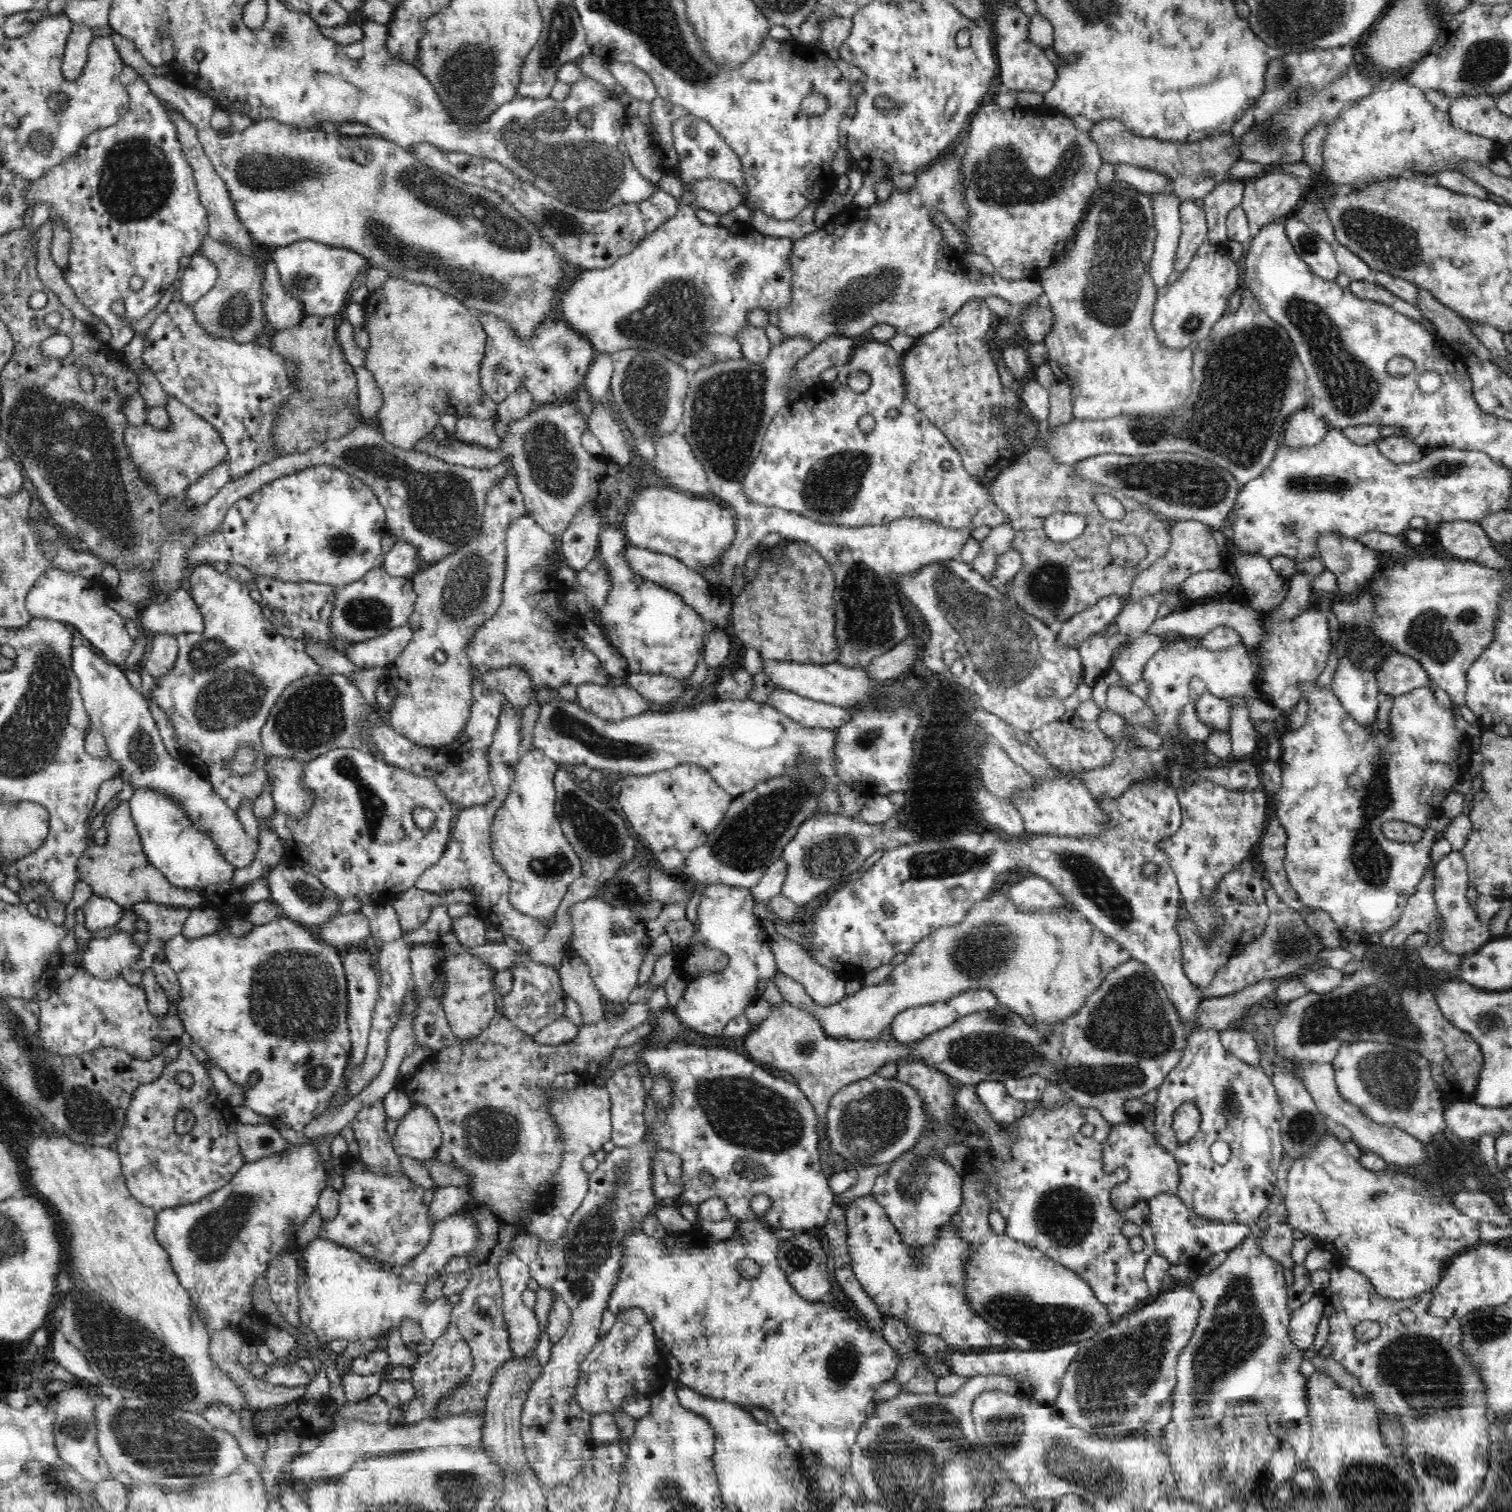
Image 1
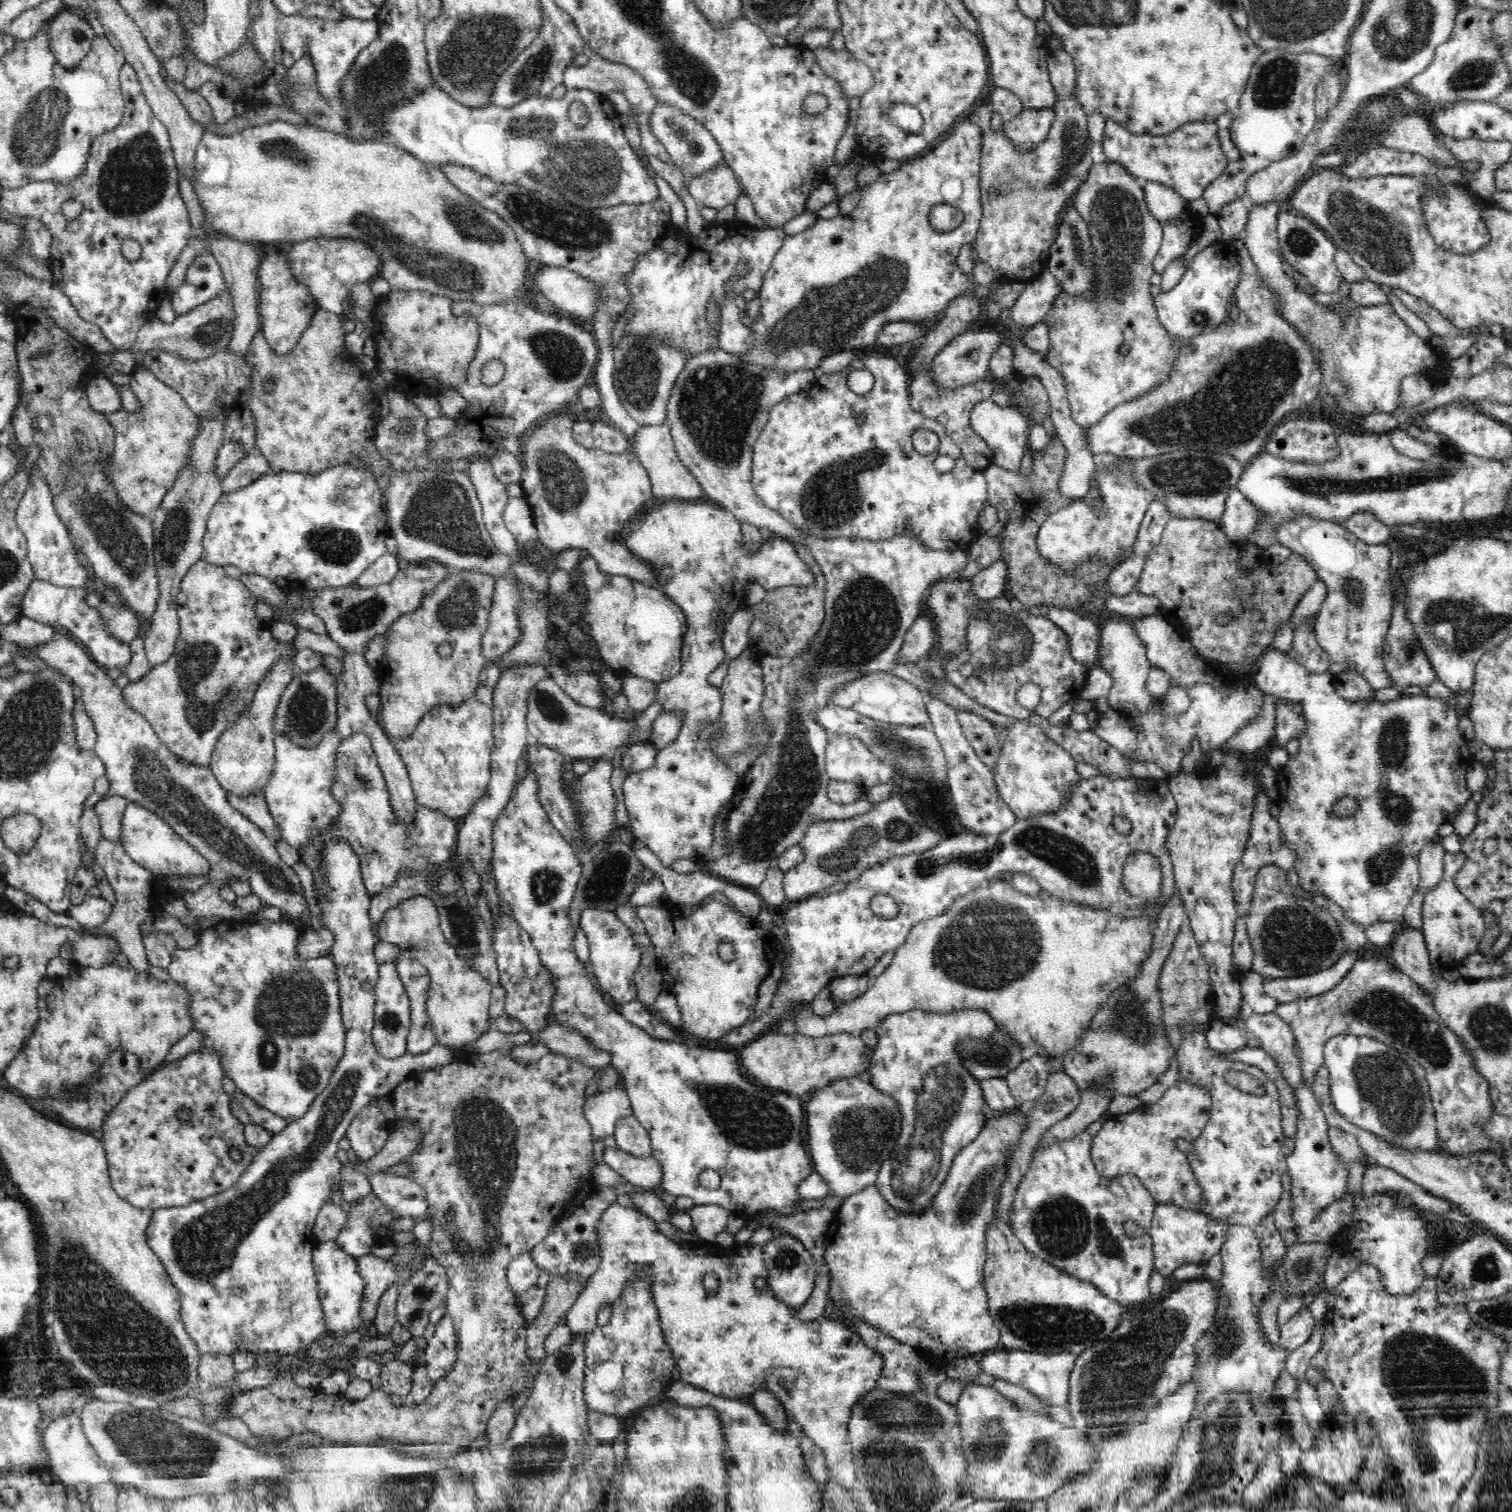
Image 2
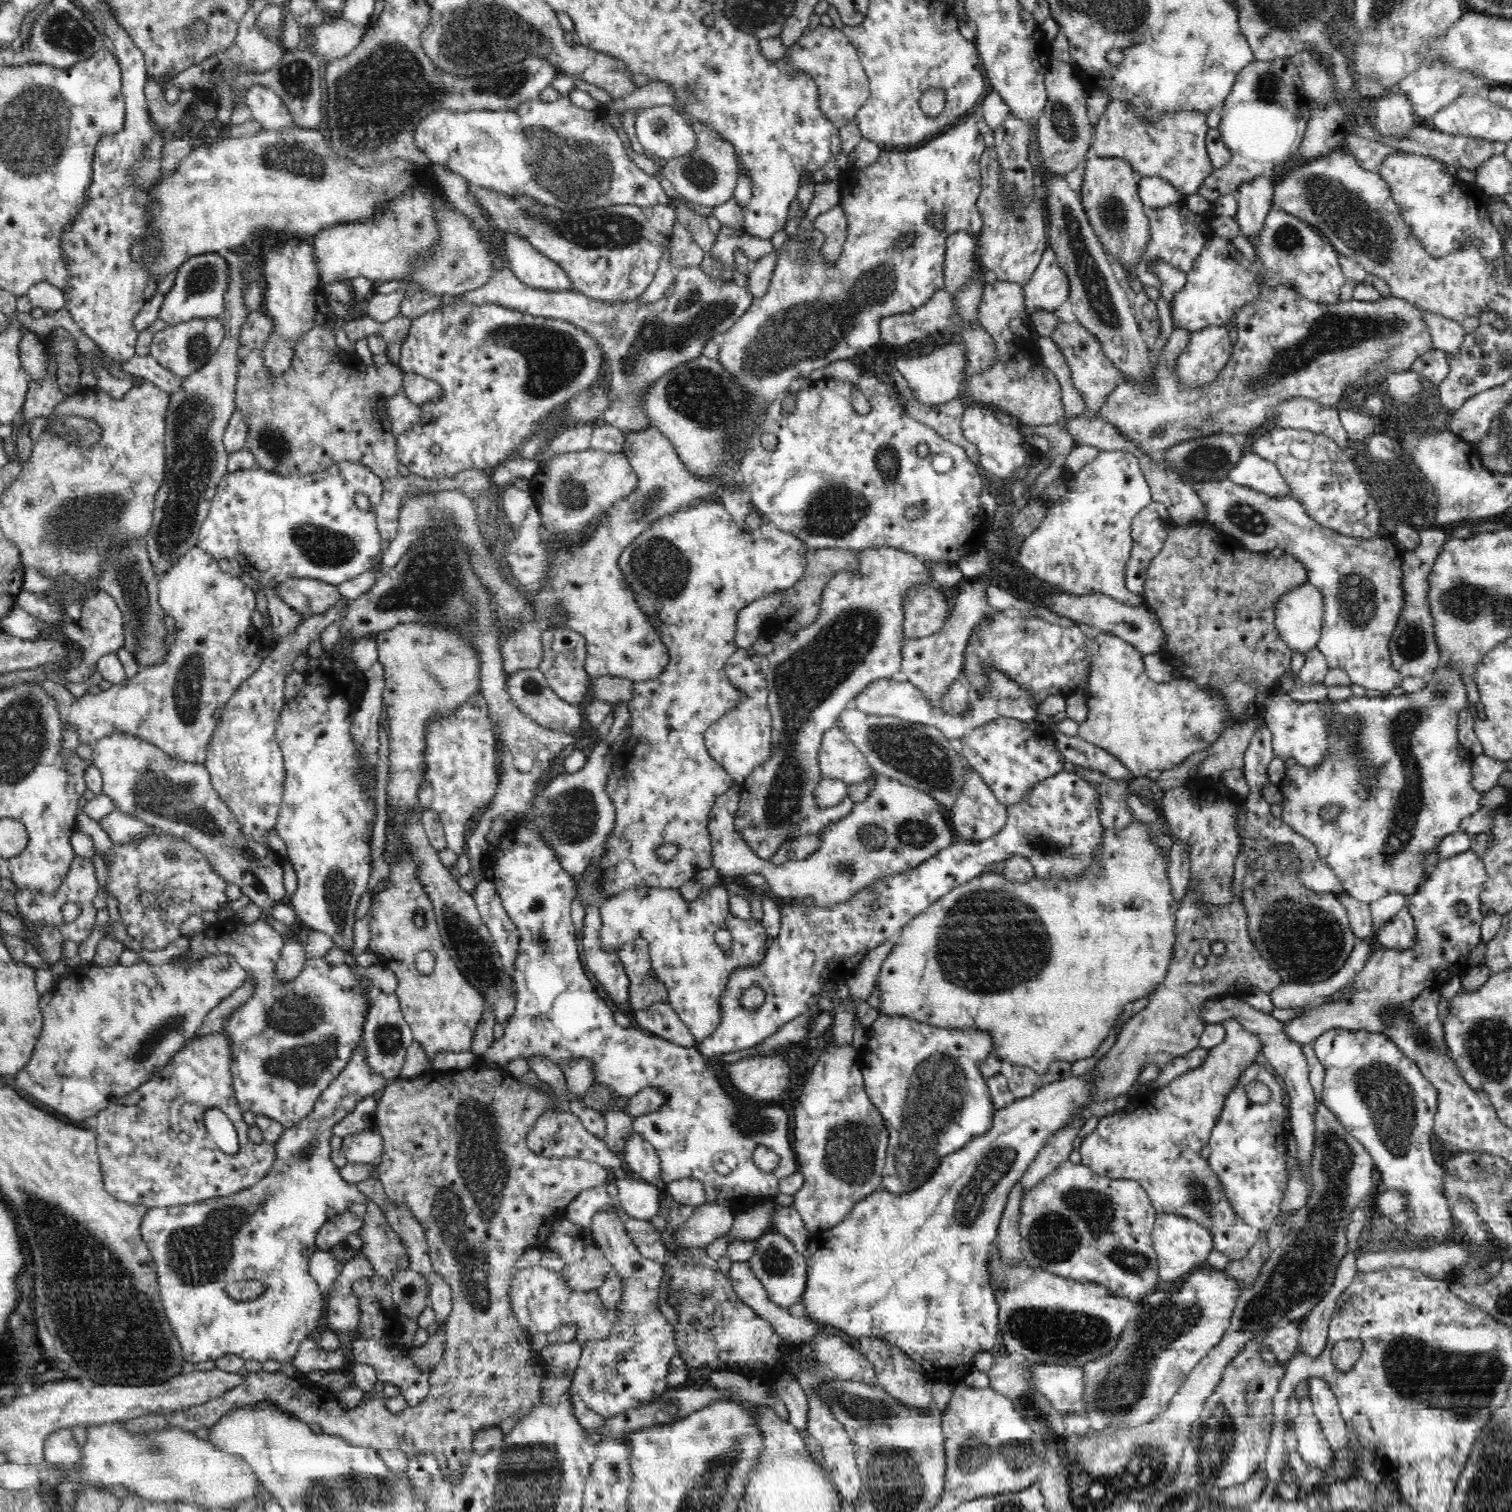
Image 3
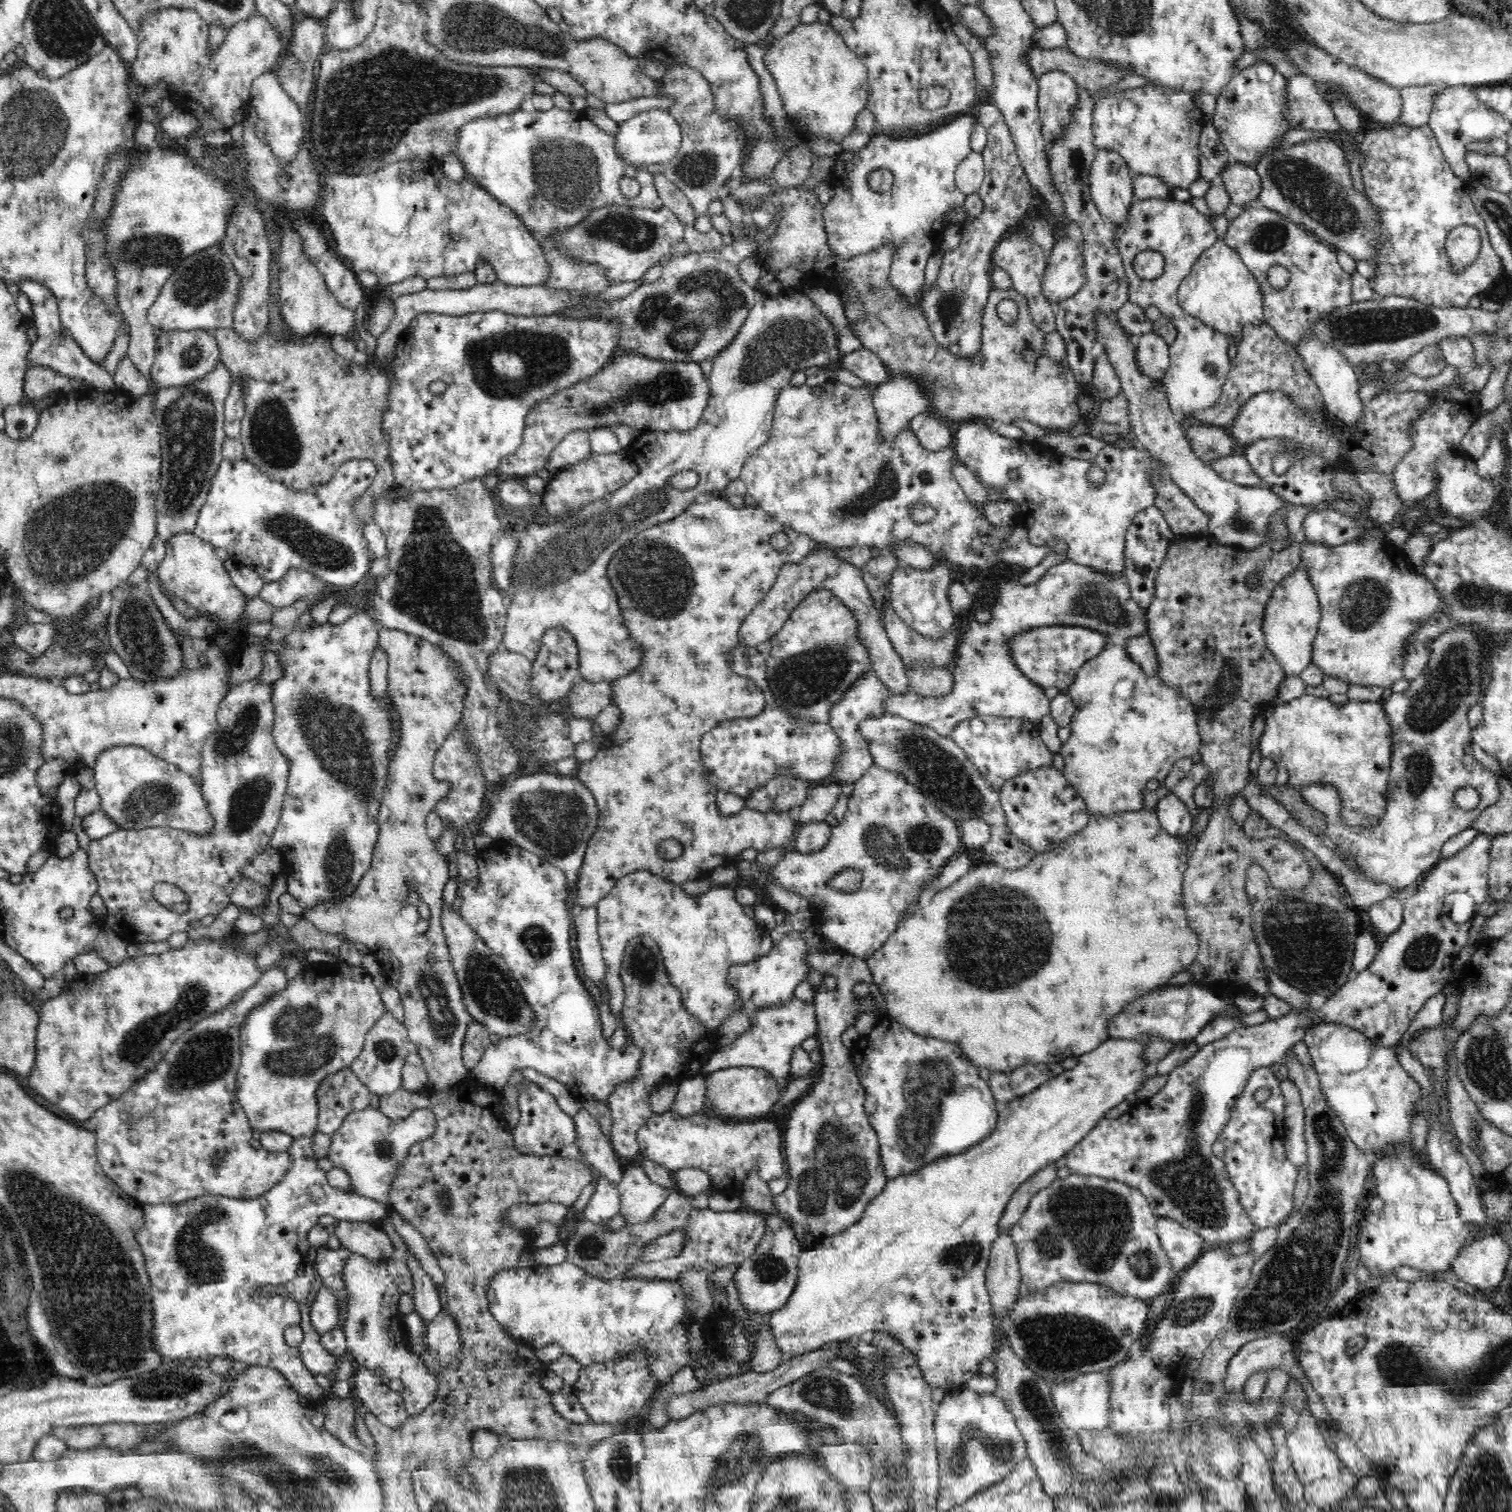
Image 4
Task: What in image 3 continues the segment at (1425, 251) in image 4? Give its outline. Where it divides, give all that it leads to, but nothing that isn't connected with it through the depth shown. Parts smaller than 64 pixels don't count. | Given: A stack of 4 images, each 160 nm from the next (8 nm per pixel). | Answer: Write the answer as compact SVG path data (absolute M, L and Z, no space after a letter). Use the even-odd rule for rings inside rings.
M1413 153L1390 154L1382 162L1377 173L1382 177L1382 181L1386 181L1390 185L1390 191L1392 191L1392 197L1394 197L1394 203L1397 204L1399 213L1408 228L1411 228L1413 237L1421 240L1420 244L1426 249L1428 255L1443 258L1452 252L1462 250L1461 248L1468 243L1480 242L1478 249L1484 260L1494 262L1503 254L1503 242L1500 233L1490 222L1487 211L1488 203L1486 200L1484 203L1477 202L1472 196L1474 185L1456 179L1454 175L1444 169L1446 166L1430 156Z

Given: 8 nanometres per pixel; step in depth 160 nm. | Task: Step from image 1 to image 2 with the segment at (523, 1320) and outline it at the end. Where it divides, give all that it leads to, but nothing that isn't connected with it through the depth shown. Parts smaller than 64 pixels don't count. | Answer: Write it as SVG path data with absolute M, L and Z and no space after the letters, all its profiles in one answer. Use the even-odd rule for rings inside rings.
M530 1250L518 1254L508 1264L506 1270L506 1277L508 1277L508 1283L514 1291L514 1295L518 1298L525 1290L528 1290L530 1286L536 1285L538 1282L538 1275L540 1270L536 1266L536 1263L532 1260Z

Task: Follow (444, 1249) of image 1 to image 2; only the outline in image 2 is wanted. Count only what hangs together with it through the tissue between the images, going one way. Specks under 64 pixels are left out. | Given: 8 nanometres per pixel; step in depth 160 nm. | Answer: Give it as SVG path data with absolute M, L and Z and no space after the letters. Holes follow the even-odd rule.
M371 1253L355 1257L359 1275L364 1279L364 1292L361 1296L361 1319L366 1328L372 1324L377 1313L379 1298L392 1284L402 1286L414 1272L397 1272L388 1260Z

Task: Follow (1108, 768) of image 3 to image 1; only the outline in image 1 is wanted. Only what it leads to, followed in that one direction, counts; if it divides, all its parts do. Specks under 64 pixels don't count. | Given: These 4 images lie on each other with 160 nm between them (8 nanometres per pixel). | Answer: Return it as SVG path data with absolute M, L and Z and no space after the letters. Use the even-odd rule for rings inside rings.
M1075 712L1067 714L1058 721L1056 726L1044 724L1040 729L1032 730L1028 734L1033 745L1038 745L1044 750L1044 758L1052 766L1064 772L1080 773L1093 768L1105 767L1113 761L1116 753L1115 743L1098 729L1097 721L1084 722Z

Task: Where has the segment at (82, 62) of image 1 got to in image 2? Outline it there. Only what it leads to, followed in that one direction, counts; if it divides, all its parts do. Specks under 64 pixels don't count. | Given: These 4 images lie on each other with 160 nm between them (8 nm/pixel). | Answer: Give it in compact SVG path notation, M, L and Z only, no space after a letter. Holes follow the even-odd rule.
M68 7L61 8L45 28L47 33L50 34L49 49L64 68L74 68L77 64L80 64L80 61L90 52L97 36L88 21L84 21L80 14Z

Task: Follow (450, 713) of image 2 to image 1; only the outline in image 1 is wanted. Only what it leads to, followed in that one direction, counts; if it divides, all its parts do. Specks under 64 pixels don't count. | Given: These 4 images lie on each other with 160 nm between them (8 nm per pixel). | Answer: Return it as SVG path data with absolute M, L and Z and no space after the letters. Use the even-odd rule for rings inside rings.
M323 671L316 674L316 676L296 679L282 691L270 711L261 733L263 749L270 755L280 755L302 761L302 763L309 763L317 756L337 748L358 749L362 744L369 744L369 746L378 748L388 764L401 768L406 772L412 772L414 776L425 776L433 780L455 810L470 808L474 804L486 804L495 795L490 780L490 771L488 771L488 748L492 745L494 734L497 732L502 705L507 702L507 698L501 692L486 687L486 683L482 681L482 676L484 675L477 674L473 680L472 696L474 701L470 716L465 722L466 728L458 734L456 742L446 744L446 746L413 744L410 740L395 732L390 726L386 725L384 719L381 719L382 717L379 715L380 707L366 703L358 687L342 674Z

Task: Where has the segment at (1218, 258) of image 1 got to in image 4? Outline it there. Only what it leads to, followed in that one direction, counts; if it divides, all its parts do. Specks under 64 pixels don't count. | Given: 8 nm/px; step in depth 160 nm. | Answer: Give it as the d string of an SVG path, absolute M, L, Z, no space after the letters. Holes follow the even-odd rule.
M1222 238L1208 248L1197 264L1180 283L1177 290L1178 304L1182 310L1201 320L1209 327L1215 328L1224 336L1235 339L1242 334L1245 326L1258 326L1265 322L1263 312L1263 292L1256 277L1244 265L1238 252L1224 244Z

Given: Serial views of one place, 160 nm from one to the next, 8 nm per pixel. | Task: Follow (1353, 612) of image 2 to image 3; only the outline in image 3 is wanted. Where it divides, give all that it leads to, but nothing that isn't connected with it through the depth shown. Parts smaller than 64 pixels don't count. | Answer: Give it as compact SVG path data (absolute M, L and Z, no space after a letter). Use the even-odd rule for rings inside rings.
M1194 478L1194 484L1191 487L1207 508L1206 521L1216 530L1229 534L1247 551L1264 553L1278 547L1294 555L1304 565L1308 583L1313 584L1324 598L1323 626L1317 649L1325 656L1328 669L1346 671L1350 681L1363 686L1369 694L1383 694L1401 686L1403 677L1391 664L1389 643L1405 604L1401 567L1404 559L1403 553L1396 549L1391 539L1380 536L1357 539L1338 534L1310 518L1302 503L1294 497L1264 495L1250 487L1236 484L1228 478L1202 482L1197 482Z

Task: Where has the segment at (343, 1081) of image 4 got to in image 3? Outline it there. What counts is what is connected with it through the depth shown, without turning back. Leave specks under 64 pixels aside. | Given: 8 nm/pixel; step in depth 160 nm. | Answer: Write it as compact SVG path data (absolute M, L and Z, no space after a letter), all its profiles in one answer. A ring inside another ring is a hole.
M366 1096L354 1106L354 1112L342 1118L340 1124L334 1126L333 1134L346 1138L346 1136L363 1131L364 1129L374 1128L374 1118L377 1103L373 1096Z

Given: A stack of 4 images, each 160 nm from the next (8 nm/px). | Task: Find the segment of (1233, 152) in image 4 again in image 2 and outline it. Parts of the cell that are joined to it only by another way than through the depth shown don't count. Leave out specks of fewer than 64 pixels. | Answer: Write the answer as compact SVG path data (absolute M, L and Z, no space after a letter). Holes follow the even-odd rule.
M1282 49L1265 51L1250 71L1244 92L1240 96L1239 110L1229 127L1232 143L1240 151L1240 159L1230 161L1222 174L1210 182L1203 194L1210 213L1219 210L1247 194L1247 183L1253 174L1267 168L1272 162L1291 158L1304 144L1316 126L1315 90L1330 72L1338 72L1341 61L1304 52L1294 54Z

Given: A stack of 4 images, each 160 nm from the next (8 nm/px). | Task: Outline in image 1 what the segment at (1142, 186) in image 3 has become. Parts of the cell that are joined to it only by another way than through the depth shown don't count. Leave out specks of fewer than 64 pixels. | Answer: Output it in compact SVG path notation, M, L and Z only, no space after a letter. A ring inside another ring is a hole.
M1171 191L1154 193L1151 198L1157 234L1150 274L1156 288L1162 288L1167 285L1168 276L1174 270L1181 235L1180 200Z

